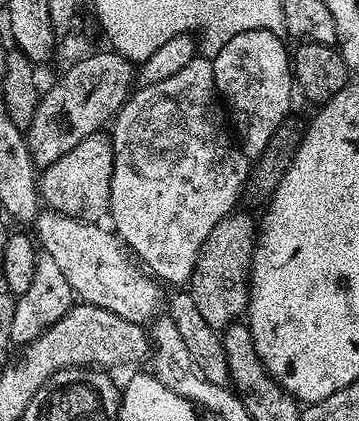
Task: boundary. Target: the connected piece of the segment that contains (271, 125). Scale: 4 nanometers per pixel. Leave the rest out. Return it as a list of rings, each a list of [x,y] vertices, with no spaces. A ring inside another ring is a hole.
[[[273,30],[241,32],[241,36],[233,36],[233,40],[229,40],[229,44],[225,44],[225,48],[221,48],[221,52],[217,52],[211,58],[218,97],[229,115],[239,149],[251,160],[259,158],[261,152],[265,152],[265,144],[273,140],[273,132],[277,132],[279,125],[289,116],[287,105],[291,102],[291,90],[293,94],[293,62],[289,57],[289,50],[283,47],[279,37],[280,35]]]

